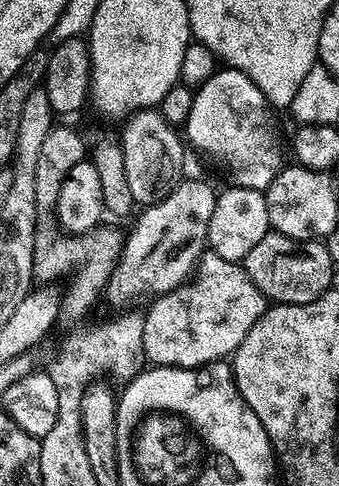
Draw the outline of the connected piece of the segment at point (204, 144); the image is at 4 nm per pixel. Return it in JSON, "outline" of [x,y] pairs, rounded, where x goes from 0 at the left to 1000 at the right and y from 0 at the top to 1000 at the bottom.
{"outline":[[[661,138],[575,185],[543,278],[558,300],[655,344],[687,379],[779,393],[838,340],[805,239],[802,218],[735,156]]]}

